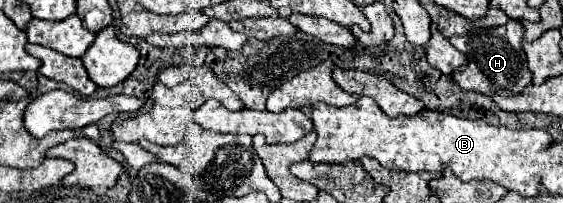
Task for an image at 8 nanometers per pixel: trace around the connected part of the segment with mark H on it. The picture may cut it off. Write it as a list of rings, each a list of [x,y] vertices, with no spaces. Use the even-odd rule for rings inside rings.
[[[509,20],[505,26],[473,30],[465,36],[453,36],[453,40],[449,42],[467,56],[467,64],[451,74],[453,80],[463,90],[475,90],[485,96],[515,96],[521,90],[525,90],[533,80],[533,74],[529,74],[529,68],[525,64],[525,52],[521,46],[523,44],[521,22]]]

